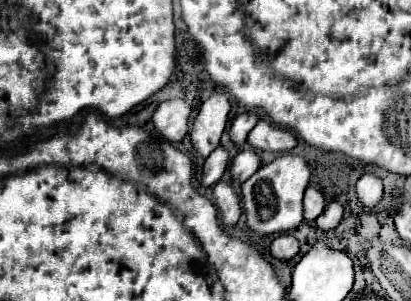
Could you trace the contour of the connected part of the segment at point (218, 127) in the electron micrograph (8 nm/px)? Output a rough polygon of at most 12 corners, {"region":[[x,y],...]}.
{"region":[[218,88],[192,124],[192,144],[208,156],[226,128],[230,102]]}

